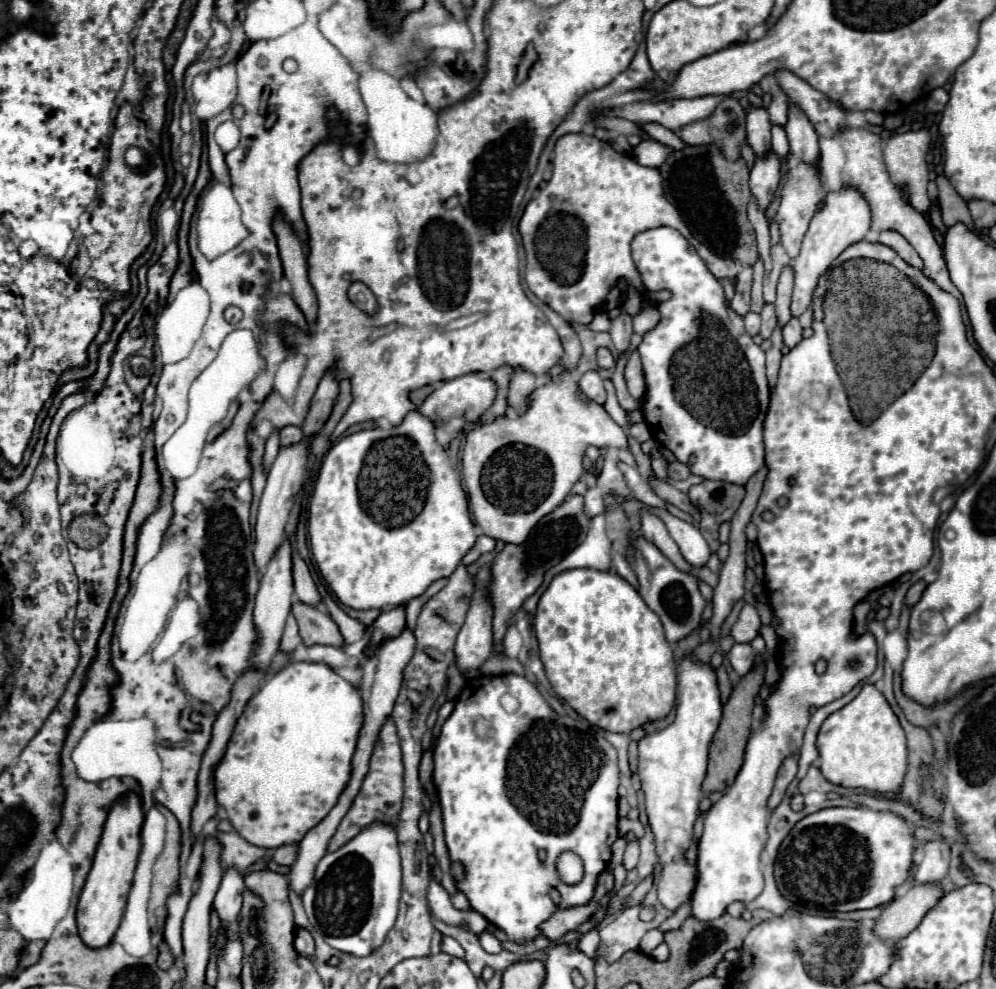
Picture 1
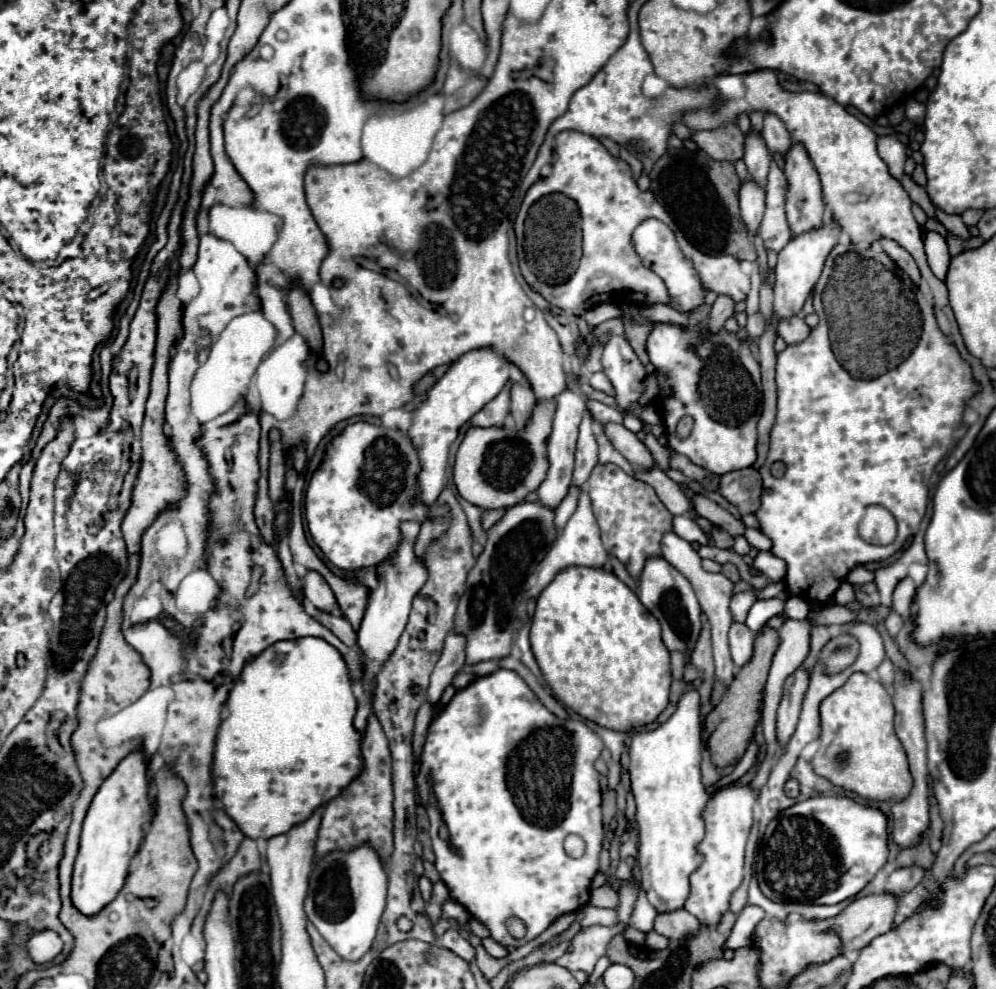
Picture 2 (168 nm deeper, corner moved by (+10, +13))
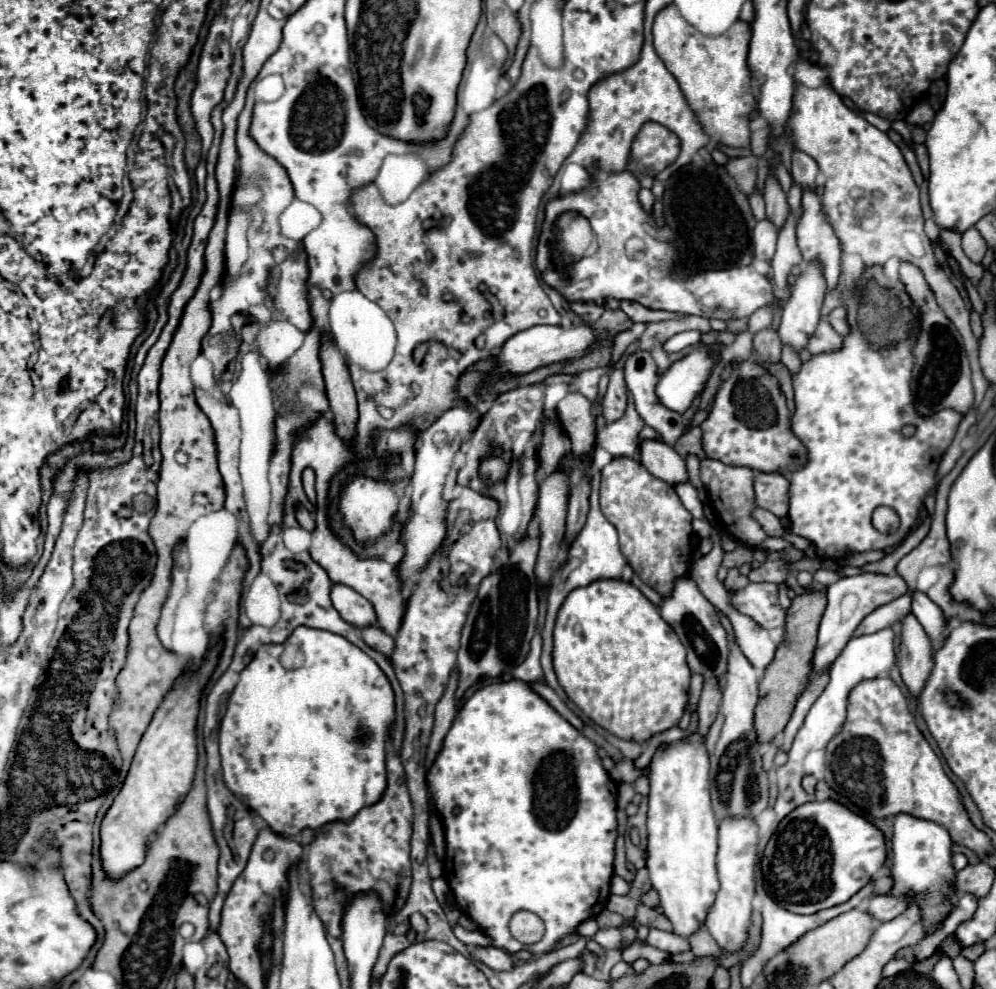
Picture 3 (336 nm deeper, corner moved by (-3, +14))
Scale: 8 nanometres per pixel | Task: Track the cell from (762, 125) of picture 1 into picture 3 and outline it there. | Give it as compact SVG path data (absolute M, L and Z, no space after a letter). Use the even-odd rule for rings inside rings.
M774 177L766 179L764 201L766 201L766 217L776 225L776 229L782 229L788 217L788 203L786 203L786 193L780 189L778 179Z

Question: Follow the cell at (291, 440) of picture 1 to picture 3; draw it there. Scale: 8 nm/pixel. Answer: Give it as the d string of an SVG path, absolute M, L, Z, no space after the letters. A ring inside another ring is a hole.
M298 505L296 519L298 519L298 523L300 523L306 531L314 531L314 529L316 529L316 521L314 521L314 517L312 517L312 515L302 507L302 505Z

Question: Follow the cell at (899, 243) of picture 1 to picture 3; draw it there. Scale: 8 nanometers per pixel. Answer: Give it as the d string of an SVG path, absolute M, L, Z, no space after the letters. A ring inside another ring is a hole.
M910 263L900 265L900 281L904 283L906 293L920 311L920 333L912 347L914 355L912 391L914 391L916 411L922 415L932 415L942 409L954 409L960 415L966 415L974 405L974 389L970 383L970 365L964 353L962 337L954 329L954 325L948 325L950 321L938 307L934 293L930 293L926 279L922 277L922 273L918 273L918 269L914 269L914 265Z

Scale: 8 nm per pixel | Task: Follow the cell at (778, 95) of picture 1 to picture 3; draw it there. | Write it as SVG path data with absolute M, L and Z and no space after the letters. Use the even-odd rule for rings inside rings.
M796 151L794 157L792 157L792 177L794 177L794 183L800 185L802 189L810 189L814 191L816 189L816 175L818 175L818 163L802 153L802 151Z

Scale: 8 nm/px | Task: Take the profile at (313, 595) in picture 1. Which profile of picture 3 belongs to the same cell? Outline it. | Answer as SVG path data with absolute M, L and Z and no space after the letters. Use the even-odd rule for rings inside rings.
M334 585L330 597L332 597L332 603L334 603L336 611L340 613L340 617L344 621L348 621L350 625L354 625L358 629L376 625L378 619L376 619L376 611L374 611L372 603L366 601L354 589L350 589L346 585Z

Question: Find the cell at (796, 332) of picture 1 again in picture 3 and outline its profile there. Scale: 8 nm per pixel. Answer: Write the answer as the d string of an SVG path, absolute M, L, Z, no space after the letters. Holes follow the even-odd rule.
M820 319L816 333L810 337L808 351L812 355L820 355L820 353L838 351L840 347L842 347L842 335L838 335L826 319Z

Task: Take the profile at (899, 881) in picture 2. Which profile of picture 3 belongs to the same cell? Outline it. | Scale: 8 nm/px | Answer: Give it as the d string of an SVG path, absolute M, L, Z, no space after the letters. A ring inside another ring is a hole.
M878 895L878 897L872 897L870 899L870 905L868 905L868 913L878 919L878 921L890 921L894 917L898 917L900 913L904 913L908 907L906 899L902 897L894 897L894 895Z

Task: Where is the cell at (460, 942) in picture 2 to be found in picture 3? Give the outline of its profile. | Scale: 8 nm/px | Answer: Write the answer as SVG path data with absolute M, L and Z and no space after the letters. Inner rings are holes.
M470 947L470 953L494 971L512 971L514 969L512 955L508 955L506 951L498 947Z

